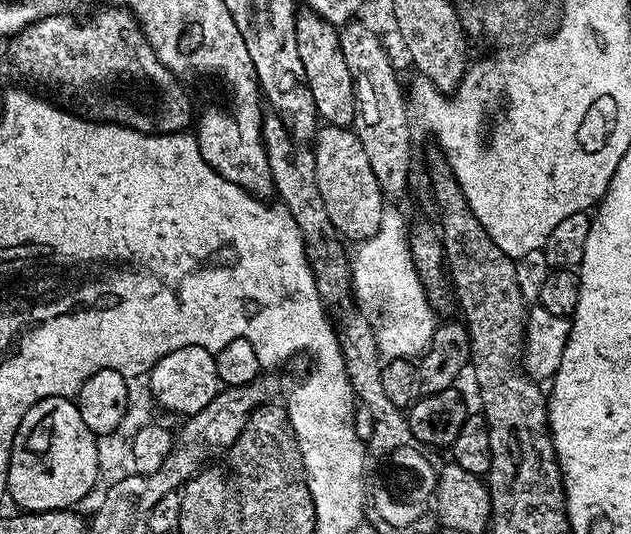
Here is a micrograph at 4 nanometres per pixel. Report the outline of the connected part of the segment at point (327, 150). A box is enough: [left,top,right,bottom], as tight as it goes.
[313,124,385,242]

